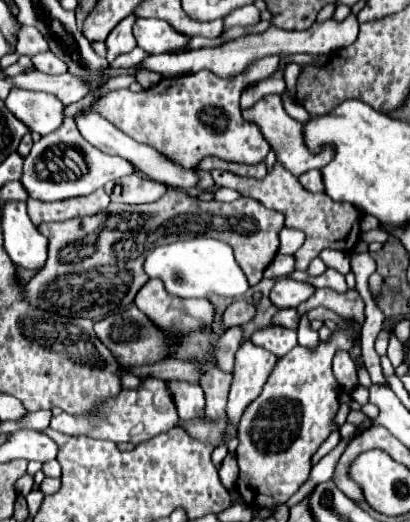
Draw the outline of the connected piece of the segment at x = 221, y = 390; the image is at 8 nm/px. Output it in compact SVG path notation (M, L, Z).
M203 366L199 386L205 392L205 416L195 420L179 420L177 426L185 428L187 434L203 444L211 444L213 448L227 446L229 432L227 432L227 394L231 388L231 374L225 374L217 366Z

